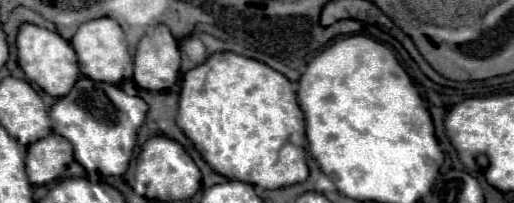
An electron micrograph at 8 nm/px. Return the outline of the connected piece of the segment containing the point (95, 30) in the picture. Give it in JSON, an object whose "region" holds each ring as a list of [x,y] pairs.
{"region":[[[101,17],[101,19],[83,23],[77,29],[75,37],[71,39],[71,45],[77,53],[83,75],[91,77],[93,81],[107,81],[107,83],[119,83],[123,79],[123,69],[125,69],[125,61],[127,61],[129,53],[127,53],[125,33],[117,21],[113,21],[109,17]]]}

